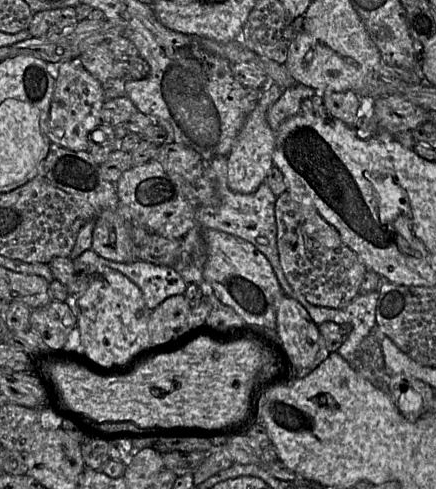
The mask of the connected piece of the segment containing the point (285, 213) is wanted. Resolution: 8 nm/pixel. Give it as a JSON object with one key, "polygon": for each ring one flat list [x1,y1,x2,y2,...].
{"polygon":[[288,191,276,199,277,249,284,275,291,287,309,303,344,308,359,294,367,267,342,241,337,230,311,206,304,206]]}

